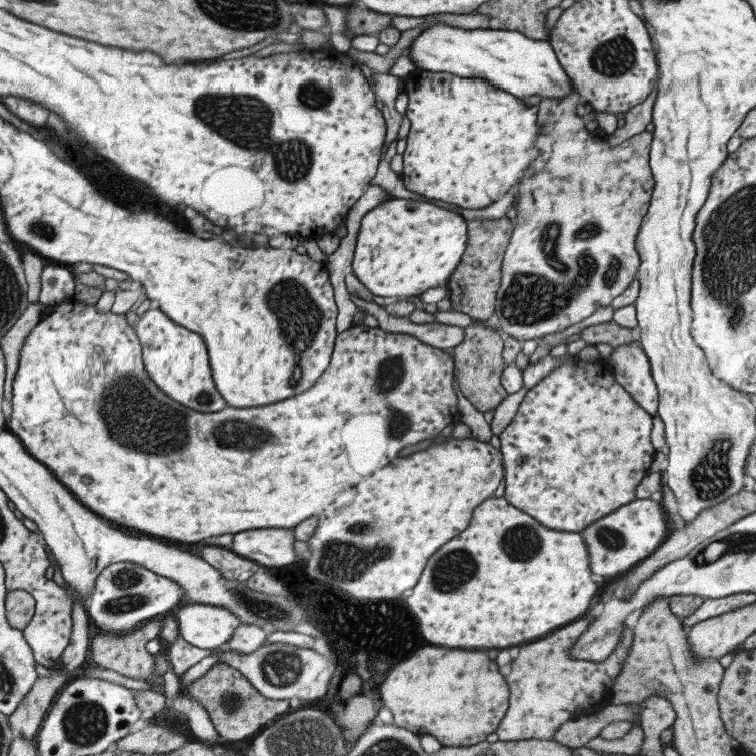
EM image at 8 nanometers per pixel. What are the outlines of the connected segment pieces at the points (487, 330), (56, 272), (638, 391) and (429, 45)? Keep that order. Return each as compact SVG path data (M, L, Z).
M484 323L470 324L464 332L464 340L451 350L455 364L454 376L464 398L476 410L487 414L490 410L494 411L509 396L501 383L501 377L506 368L503 358L504 341L500 336L500 330L497 331Z
M67 265L45 266L41 274L41 291L39 302L52 305L74 294L74 275Z
M638 340L616 348L609 360L615 379L625 388L634 402L648 414L657 415L659 390L651 376L648 356Z
M438 23L430 25L429 28L426 27L424 32L413 36L405 54L415 63L416 68L430 72L449 72L462 78L484 79L492 86L519 99L530 98L530 96L537 94L542 96L543 99L559 101L575 91L548 39L531 39L521 32L487 29L484 26L470 30Z

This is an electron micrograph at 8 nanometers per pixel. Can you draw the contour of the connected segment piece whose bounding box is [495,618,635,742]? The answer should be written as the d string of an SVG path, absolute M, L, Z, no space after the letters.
M580 618L578 622L560 627L558 632L544 640L520 646L520 654L505 676L509 684L509 709L495 730L499 741L552 740L565 722L589 716L595 706L610 699L615 678L621 673L635 639L635 630L627 626L623 628L615 651L603 663L573 659L569 652L590 625L590 619Z

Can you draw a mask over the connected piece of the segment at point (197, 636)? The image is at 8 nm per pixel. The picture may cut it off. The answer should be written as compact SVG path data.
M184 603L184 607L175 610L175 614L179 636L192 646L196 646L196 648L210 651L225 647L232 634L234 634L234 629L238 628L238 625L242 623L240 619L234 616L232 612L226 610L226 608L218 608L218 606L202 603Z

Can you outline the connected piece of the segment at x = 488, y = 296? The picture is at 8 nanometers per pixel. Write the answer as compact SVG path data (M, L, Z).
M508 217L492 221L468 220L467 249L454 276L448 281L452 308L468 314L470 318L486 321L495 313L498 289L501 285L501 266L507 243L510 242L514 223Z

